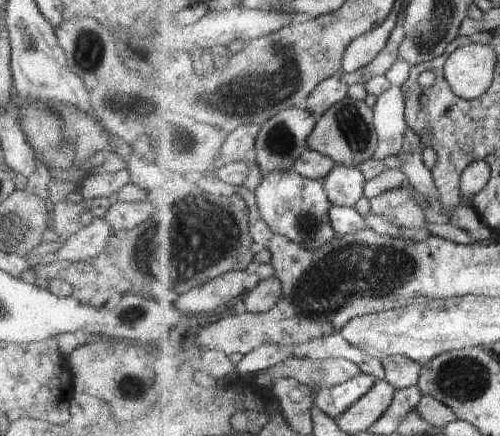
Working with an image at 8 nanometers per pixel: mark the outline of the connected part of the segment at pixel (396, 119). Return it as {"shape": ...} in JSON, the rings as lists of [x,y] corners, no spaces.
{"shape":[[[392,86],[378,97],[376,110],[376,126],[380,134],[380,148],[374,154],[375,160],[387,160],[390,156],[399,155],[405,146],[405,134],[409,130],[407,122],[407,99],[402,87]]]}

